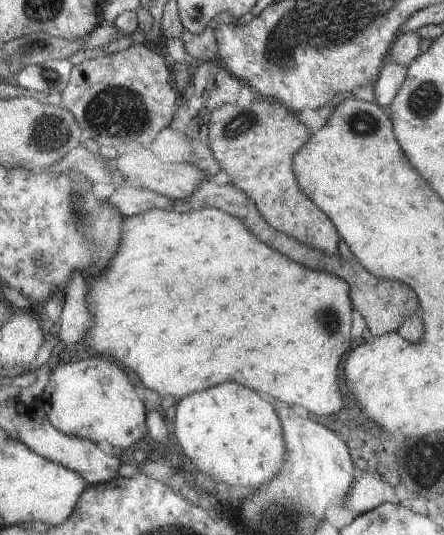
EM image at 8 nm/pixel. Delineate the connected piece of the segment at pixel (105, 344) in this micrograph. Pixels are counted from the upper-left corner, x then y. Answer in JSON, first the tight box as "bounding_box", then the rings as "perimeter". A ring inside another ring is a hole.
{"bounding_box":[84,207,353,416],"perimeter":[[[209,207],[180,214],[175,211],[154,209],[130,217],[124,222],[124,238],[120,244],[120,252],[116,252],[116,258],[110,262],[110,266],[102,274],[94,276],[88,286],[88,308],[95,318],[96,310],[98,310],[98,318],[96,318],[96,324],[88,330],[84,342],[96,353],[114,356],[126,368],[134,370],[148,388],[156,390],[162,396],[174,396],[180,400],[194,392],[206,390],[208,386],[216,386],[220,382],[238,382],[238,384],[244,384],[246,388],[252,388],[254,392],[268,394],[288,406],[302,406],[304,410],[316,416],[333,415],[336,410],[344,406],[340,388],[338,388],[338,364],[340,364],[342,354],[350,346],[348,332],[350,332],[353,309],[348,284],[335,275],[301,266],[280,256],[278,252],[258,242],[250,232],[246,234],[242,221],[222,210]]]}

